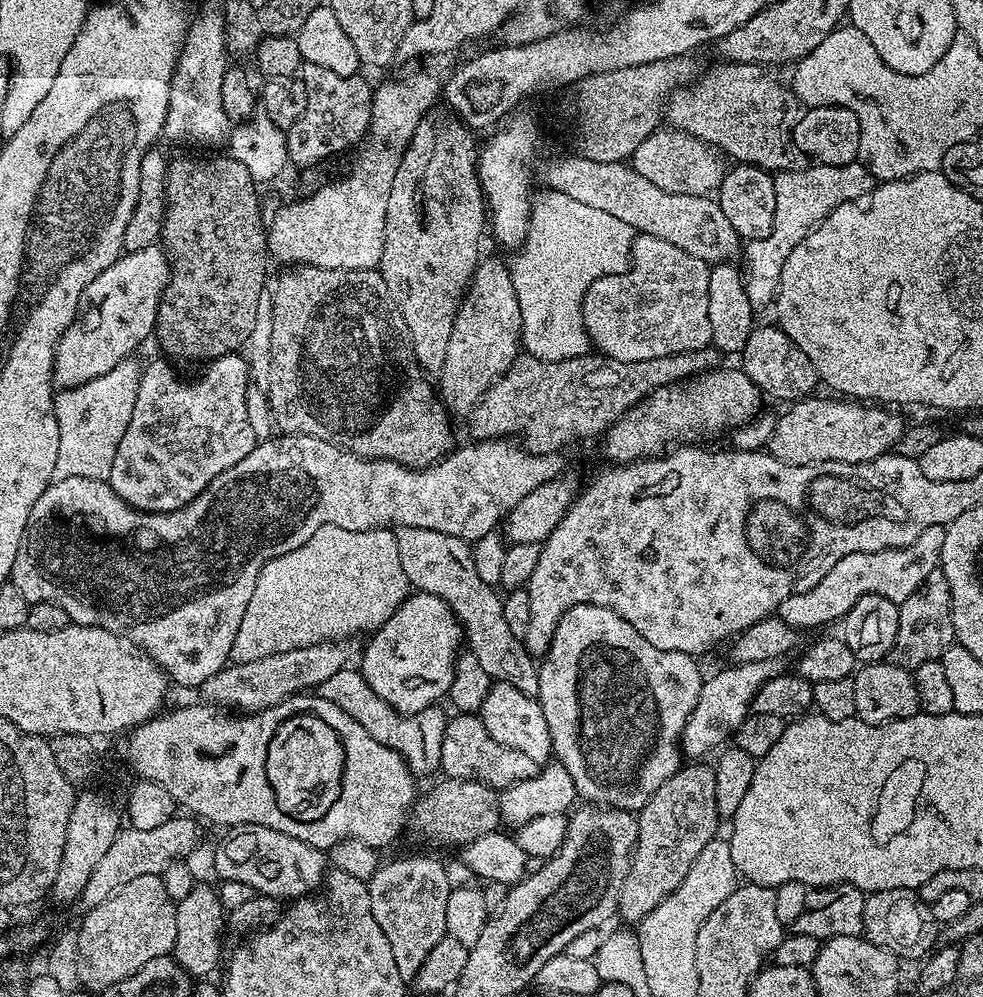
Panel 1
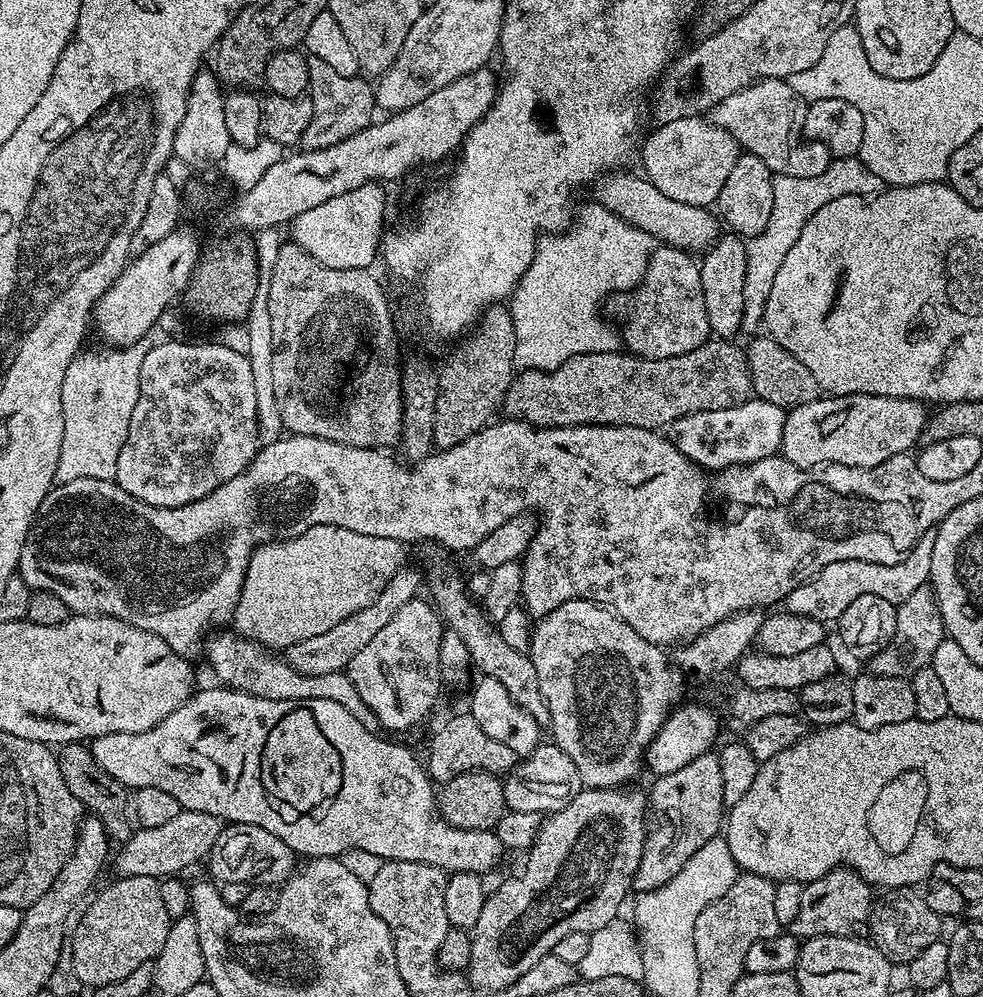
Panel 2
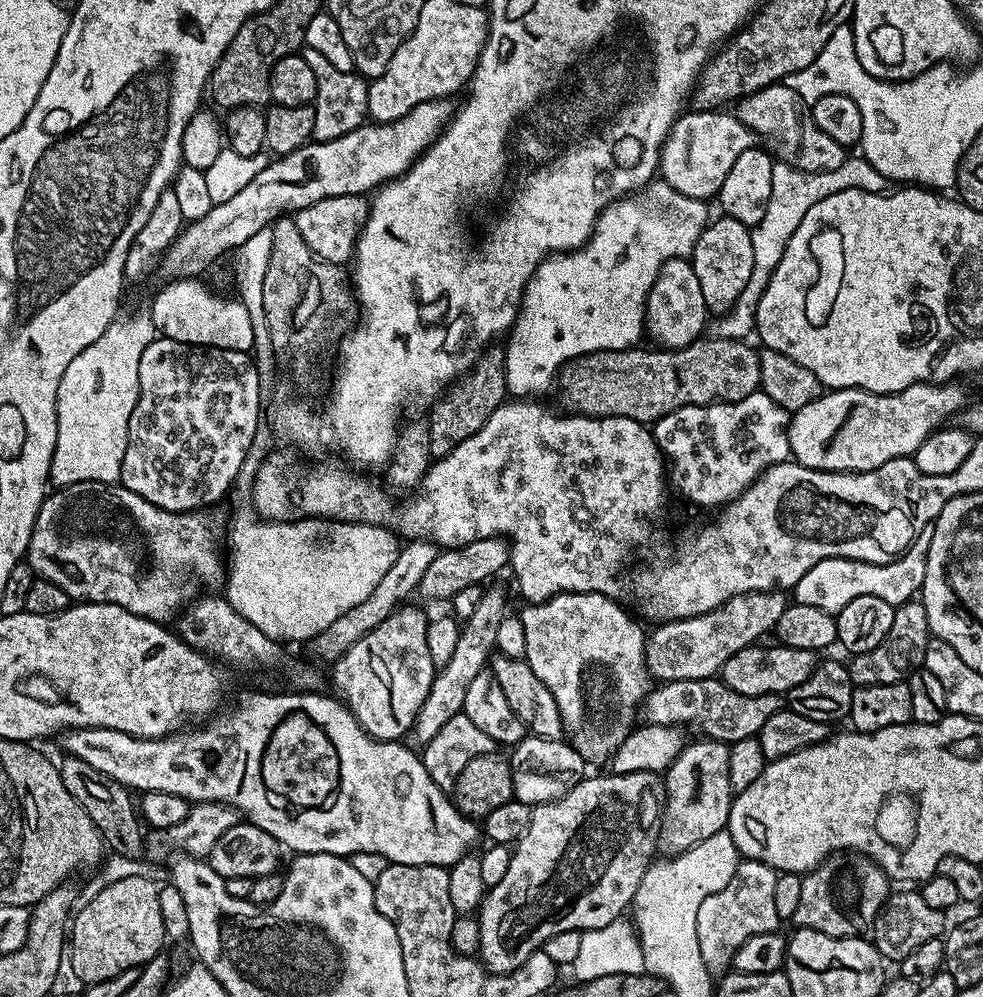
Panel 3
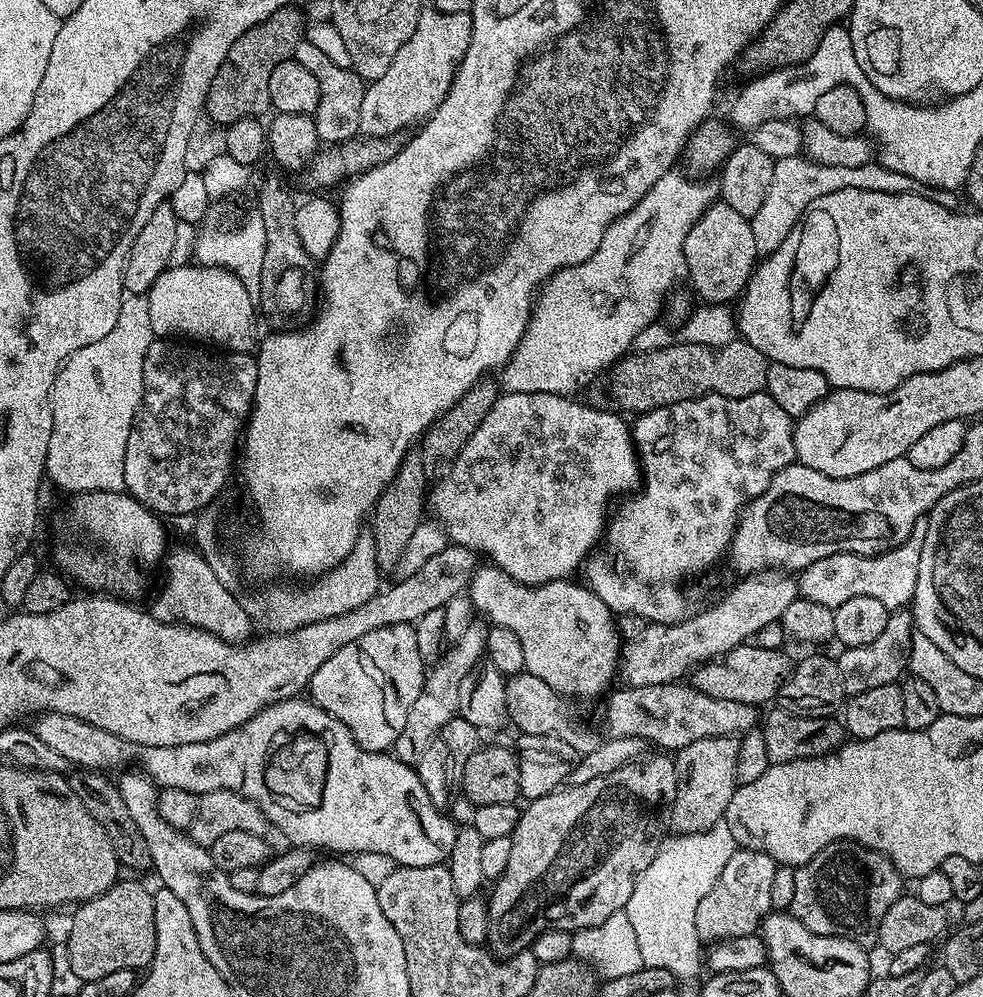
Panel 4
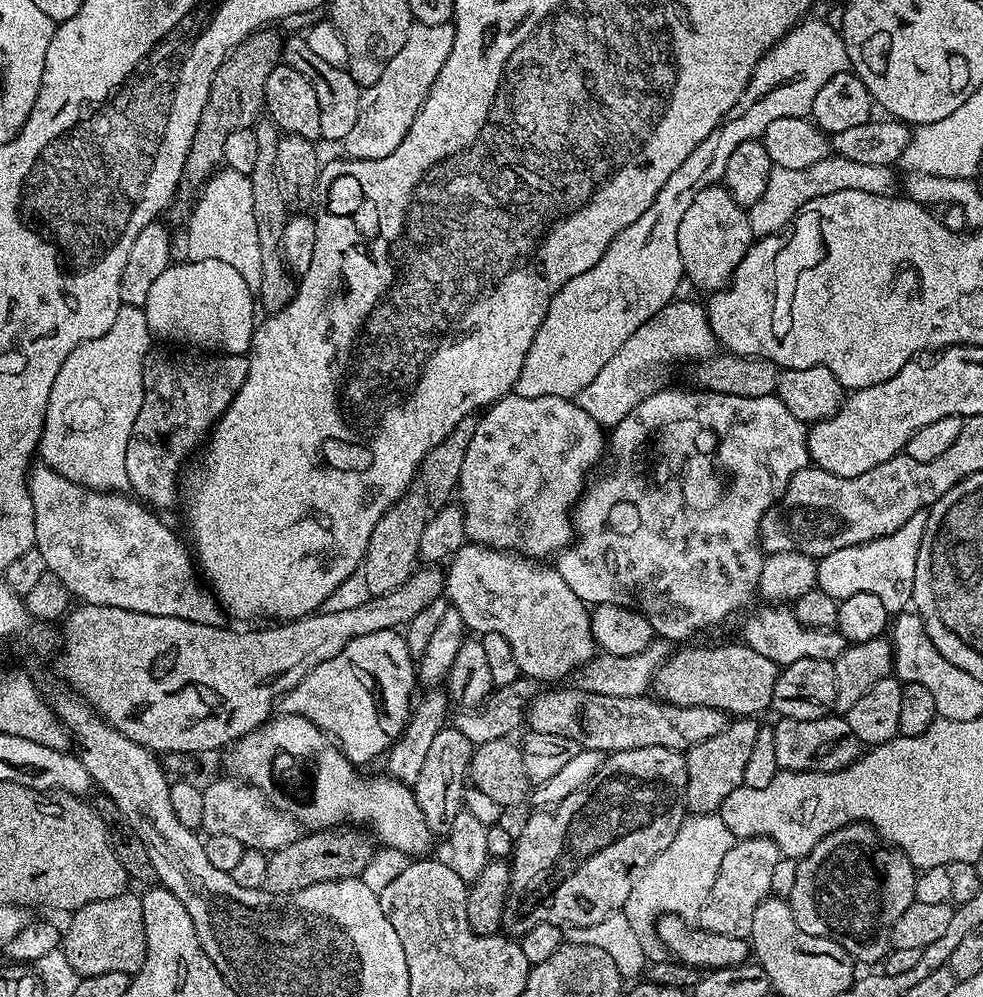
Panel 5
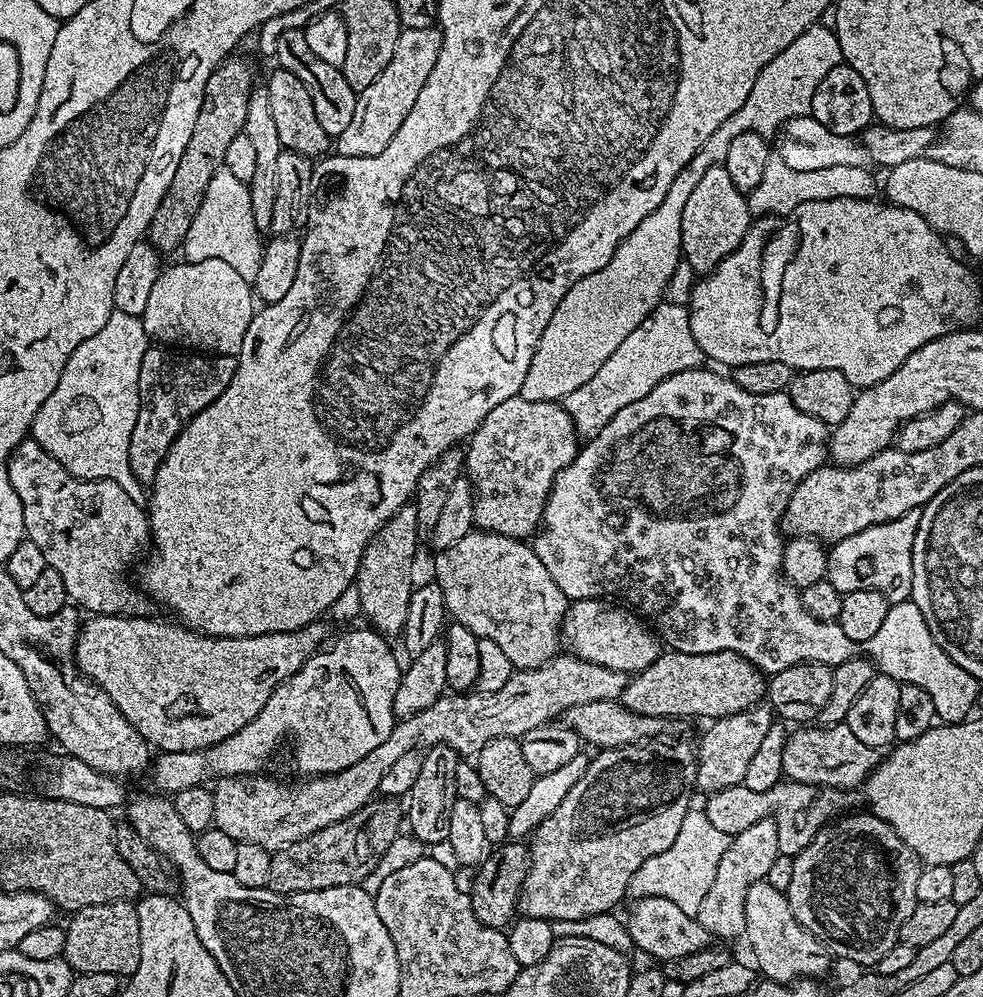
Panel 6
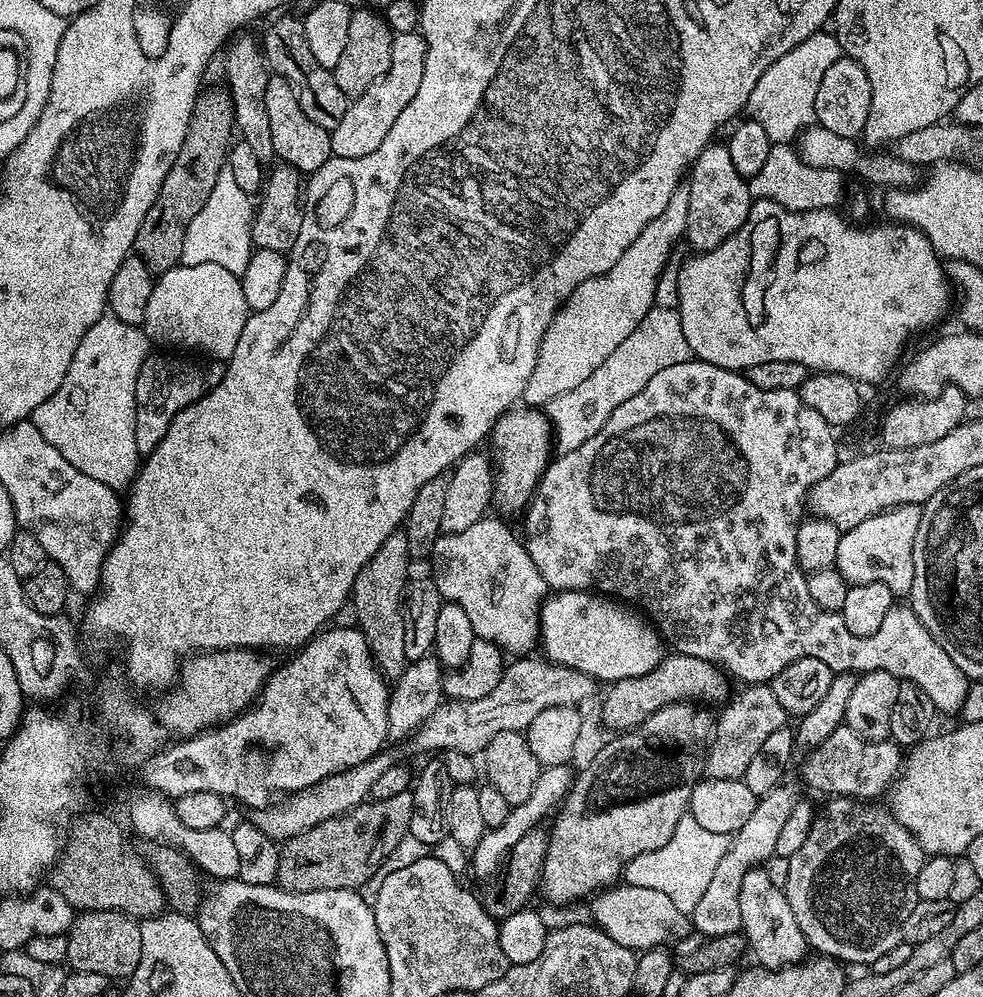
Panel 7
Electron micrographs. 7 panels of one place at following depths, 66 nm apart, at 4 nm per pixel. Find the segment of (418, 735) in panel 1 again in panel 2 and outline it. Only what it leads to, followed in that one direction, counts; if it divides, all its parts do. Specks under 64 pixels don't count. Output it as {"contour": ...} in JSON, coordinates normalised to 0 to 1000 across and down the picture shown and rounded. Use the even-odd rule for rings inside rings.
{"contour":[[[224,632],[213,637],[210,642],[210,658],[211,654],[212,666],[220,673],[220,678],[224,681],[221,683],[225,687],[276,702],[332,700],[336,704],[344,704],[344,708],[352,708],[352,712],[356,712],[356,716],[360,716],[360,720],[364,720],[364,724],[372,729],[384,729],[381,716],[374,711],[372,704],[368,704],[364,692],[360,692],[360,684],[356,684],[353,673],[312,678],[296,670],[280,653],[270,650],[259,642],[251,642],[249,638],[236,632]]]}

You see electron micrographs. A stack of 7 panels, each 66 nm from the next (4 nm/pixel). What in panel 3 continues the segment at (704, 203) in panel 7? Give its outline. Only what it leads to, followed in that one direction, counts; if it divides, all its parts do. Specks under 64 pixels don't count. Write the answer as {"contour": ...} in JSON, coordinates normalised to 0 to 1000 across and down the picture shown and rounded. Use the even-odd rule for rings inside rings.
{"contour":[[[739,216],[731,220],[717,225],[702,258],[710,287],[714,290],[714,299],[724,315],[736,315],[745,310],[747,303],[751,303],[751,295],[759,291],[759,283],[763,283],[763,274],[767,271],[764,228]]]}

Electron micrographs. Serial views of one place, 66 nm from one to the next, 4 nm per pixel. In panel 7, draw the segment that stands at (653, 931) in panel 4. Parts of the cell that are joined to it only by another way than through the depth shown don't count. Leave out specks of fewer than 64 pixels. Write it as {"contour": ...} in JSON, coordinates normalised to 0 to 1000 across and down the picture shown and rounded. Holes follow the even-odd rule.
{"contour":[[[698,816],[690,824],[682,845],[664,855],[654,855],[644,861],[635,870],[634,882],[641,889],[657,889],[660,893],[673,893],[690,909],[690,913],[704,916],[706,909],[714,901],[718,894],[718,888],[722,880],[726,878],[726,872],[730,865],[734,865],[734,857],[739,857],[742,840],[734,837],[726,837],[726,832],[717,832],[706,824],[703,816]]]}

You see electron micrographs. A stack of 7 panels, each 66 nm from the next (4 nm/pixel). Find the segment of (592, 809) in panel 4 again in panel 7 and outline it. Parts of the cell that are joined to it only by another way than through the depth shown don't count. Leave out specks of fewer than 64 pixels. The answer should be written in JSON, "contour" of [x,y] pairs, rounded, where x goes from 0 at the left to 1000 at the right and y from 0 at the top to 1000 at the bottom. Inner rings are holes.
{"contour":[[[704,704],[673,708],[673,712],[658,718],[650,730],[628,737],[623,740],[627,742],[607,752],[594,775],[585,779],[557,835],[555,865],[547,888],[554,904],[575,909],[585,908],[585,903],[597,904],[607,895],[624,890],[646,859],[664,855],[682,845],[690,824],[700,814],[706,788],[714,781],[716,761],[726,737],[726,718],[720,714],[723,713],[719,709]]]}

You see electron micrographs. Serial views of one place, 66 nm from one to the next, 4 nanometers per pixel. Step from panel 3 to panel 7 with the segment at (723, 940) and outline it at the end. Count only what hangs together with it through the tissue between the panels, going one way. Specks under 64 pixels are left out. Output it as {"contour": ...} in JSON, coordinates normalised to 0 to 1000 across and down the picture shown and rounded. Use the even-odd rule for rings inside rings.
{"contour":[[[790,788],[778,798],[772,799],[767,808],[767,816],[763,816],[758,826],[745,836],[739,857],[734,857],[734,865],[730,865],[710,909],[706,909],[702,916],[704,930],[709,936],[713,935],[713,940],[753,935],[755,912],[751,910],[751,893],[755,893],[755,881],[759,881],[764,871],[777,869],[780,863],[789,857],[791,841],[796,841],[796,828],[800,828],[800,820],[804,820],[804,812],[808,812],[812,804],[809,792],[798,789]]]}

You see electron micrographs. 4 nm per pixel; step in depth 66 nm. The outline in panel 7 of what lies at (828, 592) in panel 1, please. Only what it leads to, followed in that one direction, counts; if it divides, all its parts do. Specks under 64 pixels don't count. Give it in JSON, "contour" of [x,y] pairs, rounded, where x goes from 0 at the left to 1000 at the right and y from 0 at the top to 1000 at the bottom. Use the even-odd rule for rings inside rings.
{"contour":[[[919,506],[856,533],[848,569],[864,588],[897,584],[905,588],[908,599],[923,599],[930,584],[930,536],[934,536],[934,524],[938,524],[937,507]]]}

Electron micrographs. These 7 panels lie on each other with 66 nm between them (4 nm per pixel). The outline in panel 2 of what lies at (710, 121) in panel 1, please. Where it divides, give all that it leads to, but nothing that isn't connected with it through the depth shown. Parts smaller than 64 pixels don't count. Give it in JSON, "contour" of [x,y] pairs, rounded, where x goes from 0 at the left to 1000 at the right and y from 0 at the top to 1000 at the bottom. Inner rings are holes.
{"contour":[[[779,78],[771,80],[768,84],[759,86],[734,102],[730,102],[728,108],[724,109],[722,119],[724,123],[737,128],[749,141],[753,143],[754,149],[760,155],[775,158],[779,166],[788,176],[807,177],[808,179],[832,179],[836,171],[840,171],[847,162],[846,151],[836,142],[825,141],[818,137],[818,114],[820,111],[820,102],[807,90],[802,80],[792,80],[791,78]]]}

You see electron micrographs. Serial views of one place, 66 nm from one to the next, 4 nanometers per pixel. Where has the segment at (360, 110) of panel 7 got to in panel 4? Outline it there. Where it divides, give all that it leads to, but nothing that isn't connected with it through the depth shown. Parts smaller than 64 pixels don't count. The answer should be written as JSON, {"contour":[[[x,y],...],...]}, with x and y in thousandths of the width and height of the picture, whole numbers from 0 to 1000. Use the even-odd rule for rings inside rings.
{"contour":[[[443,10],[428,11],[421,34],[417,34],[409,50],[401,54],[393,74],[371,87],[365,135],[370,138],[399,138],[402,132],[418,129],[438,116],[454,98],[479,37],[480,18],[476,12],[450,14]]]}

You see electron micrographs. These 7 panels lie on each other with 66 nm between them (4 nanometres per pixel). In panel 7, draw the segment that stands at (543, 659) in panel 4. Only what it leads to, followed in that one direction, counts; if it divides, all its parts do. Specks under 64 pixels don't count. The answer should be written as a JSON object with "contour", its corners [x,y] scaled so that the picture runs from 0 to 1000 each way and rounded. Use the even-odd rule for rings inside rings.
{"contour":[[[493,520],[482,524],[482,528],[465,534],[453,534],[448,537],[439,549],[437,559],[439,574],[437,581],[446,588],[449,599],[455,605],[470,608],[470,613],[478,619],[478,628],[489,642],[497,642],[514,655],[529,660],[547,646],[547,615],[555,598],[555,587],[547,568],[533,550],[532,541],[527,540],[509,522]]]}

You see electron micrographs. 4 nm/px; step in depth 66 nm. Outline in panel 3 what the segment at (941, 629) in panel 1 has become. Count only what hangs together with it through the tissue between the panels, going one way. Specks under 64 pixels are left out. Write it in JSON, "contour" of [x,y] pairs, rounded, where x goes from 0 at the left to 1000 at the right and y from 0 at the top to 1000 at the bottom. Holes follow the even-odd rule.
{"contour":[[[935,601],[923,602],[915,607],[909,616],[909,625],[905,628],[905,636],[897,640],[897,644],[889,652],[870,655],[862,663],[863,675],[871,690],[893,688],[894,686],[915,686],[923,683],[929,674],[940,665],[940,657],[944,651],[946,635],[942,612]]]}

